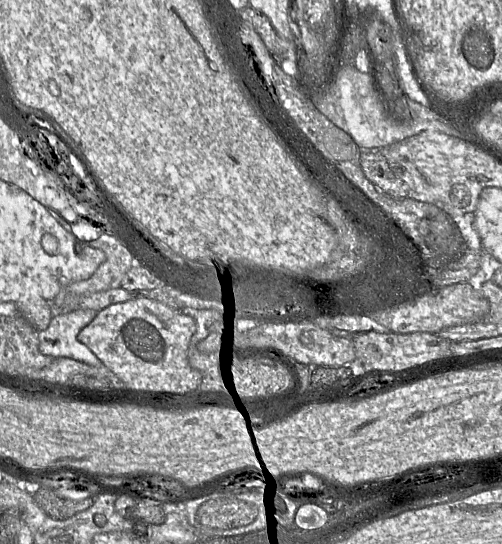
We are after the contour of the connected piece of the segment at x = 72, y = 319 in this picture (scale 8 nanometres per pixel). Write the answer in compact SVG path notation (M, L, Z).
M77 309L67 314L54 315L49 326L45 330L38 331L41 353L100 366L101 361L78 340L79 332L95 318L98 312L92 309Z

